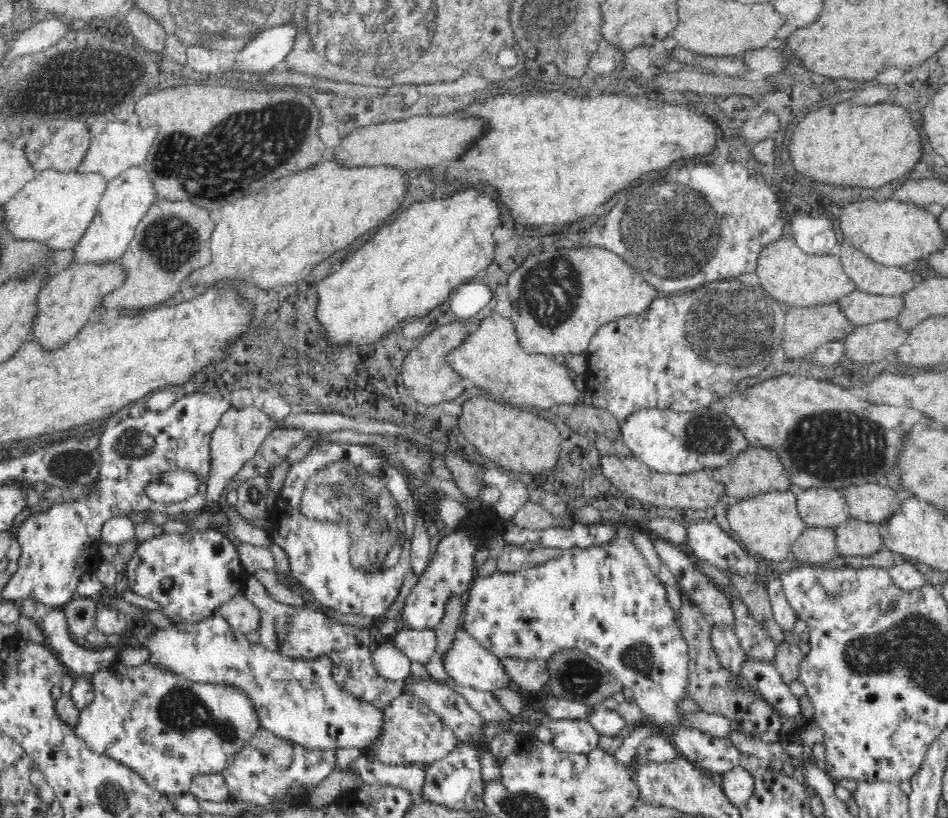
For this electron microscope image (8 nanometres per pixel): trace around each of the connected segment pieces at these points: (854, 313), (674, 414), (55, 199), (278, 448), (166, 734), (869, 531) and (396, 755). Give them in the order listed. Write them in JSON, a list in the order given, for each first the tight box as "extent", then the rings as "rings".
[{"extent":[838,289,904,326],"rings":[[[854,289],[844,295],[838,302],[842,305],[848,319],[854,326],[889,319],[897,315],[904,303],[904,294],[889,296],[888,294],[871,293]]]},{"extent":[619,406,748,473],"rings":[[[707,406],[692,412],[682,412],[676,409],[661,409],[658,407],[637,408],[619,423],[620,434],[624,444],[632,450],[632,456],[647,464],[659,473],[681,473],[694,469],[708,470],[714,466],[723,465],[732,455],[748,446],[734,423],[721,412],[710,410]]]},{"extent":[6,168,110,250],"rings":[[[47,168],[6,203],[8,225],[16,237],[34,239],[58,250],[76,247],[91,228],[110,180],[100,171]]]},{"extent":[222,428,310,506],"rings":[[[282,428],[272,432],[257,448],[256,454],[242,466],[231,479],[227,480],[222,505],[234,506],[237,502],[236,490],[241,480],[256,475],[267,475],[268,470],[285,458],[292,442],[310,435],[303,430]]]},{"extent":[73,660,261,795],"rings":[[[116,660],[108,669],[100,670],[100,672],[92,673],[94,675],[95,686],[93,687],[93,700],[79,711],[76,724],[73,724],[73,734],[78,740],[81,740],[91,751],[97,752],[101,755],[106,755],[111,759],[117,761],[124,761],[130,765],[132,769],[136,769],[148,784],[165,795],[183,795],[191,790],[192,779],[200,773],[213,773],[223,771],[228,764],[232,764],[232,760],[238,756],[238,752],[242,752],[242,748],[254,738],[256,732],[261,727],[260,717],[256,711],[256,705],[252,702],[252,698],[241,689],[232,687],[231,685],[200,685],[184,680],[179,676],[174,676],[169,672],[151,668],[147,664],[142,664],[136,667],[124,666]]]},{"extent":[835,519,882,561],"rings":[[[854,519],[840,523],[835,528],[837,551],[851,561],[872,555],[880,551],[882,534],[881,525],[863,523]]]},{"extent":[369,690,459,764],"rings":[[[402,690],[396,698],[392,698],[392,700],[382,705],[379,709],[381,712],[381,725],[379,733],[369,747],[369,751],[386,764],[408,764],[414,759],[420,759],[420,761],[426,761],[426,763],[430,764],[433,760],[446,756],[459,741],[458,738],[456,738],[456,733],[454,733],[456,730],[452,729],[452,727],[436,713],[436,710],[431,709],[420,698],[410,695],[406,691]]]}]

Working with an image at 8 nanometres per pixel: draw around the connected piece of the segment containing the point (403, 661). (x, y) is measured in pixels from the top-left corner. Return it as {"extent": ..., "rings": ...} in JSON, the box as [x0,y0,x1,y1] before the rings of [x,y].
{"extent":[372,643,411,681],"rings":[[[377,643],[372,660],[380,676],[390,681],[400,681],[411,673],[411,660],[391,643]]]}

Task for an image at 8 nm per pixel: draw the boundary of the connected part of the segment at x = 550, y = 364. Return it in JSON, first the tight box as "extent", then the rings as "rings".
{"extent":[444,310,587,408],"rings":[[[498,310],[482,320],[479,327],[465,336],[455,347],[445,352],[444,360],[459,376],[471,379],[478,392],[485,393],[495,400],[524,408],[550,408],[558,404],[583,404],[587,402],[587,394],[578,391],[572,382],[572,375],[559,362],[559,358],[544,353],[526,352],[517,341],[513,322],[508,316],[502,316]]]}

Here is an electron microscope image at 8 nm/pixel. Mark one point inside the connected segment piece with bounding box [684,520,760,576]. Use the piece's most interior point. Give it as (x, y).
(706, 540)

